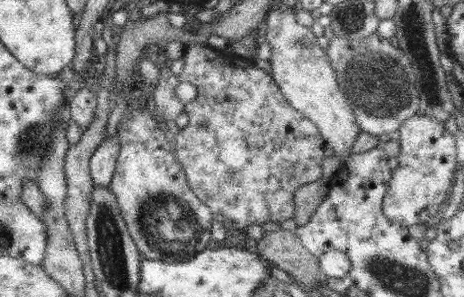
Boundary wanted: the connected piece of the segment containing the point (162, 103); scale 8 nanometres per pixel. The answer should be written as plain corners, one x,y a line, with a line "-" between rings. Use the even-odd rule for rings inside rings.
166,59
164,67
160,69
160,77
153,91
153,100
155,102
154,114
162,120
176,120
182,111
185,110
185,104
176,94
177,85
180,83
178,75
172,72
170,63
172,60

